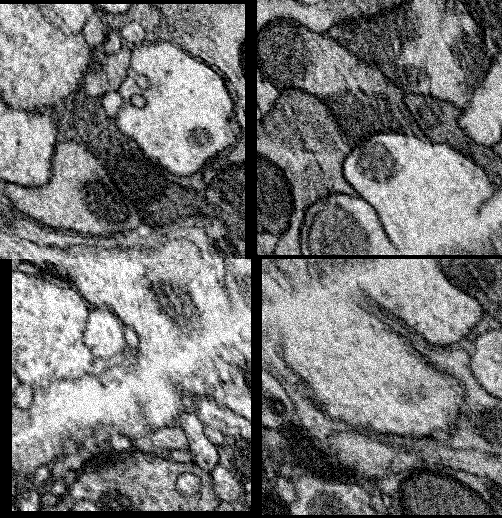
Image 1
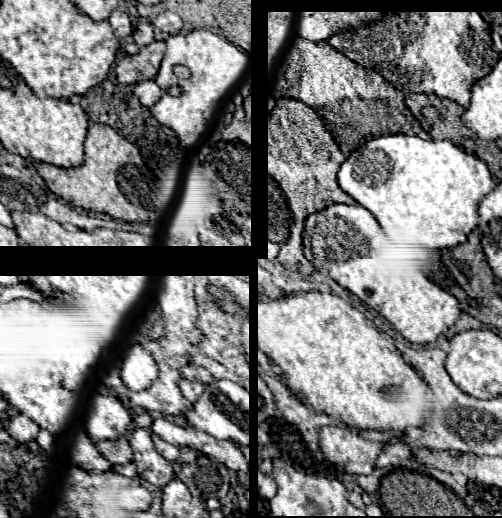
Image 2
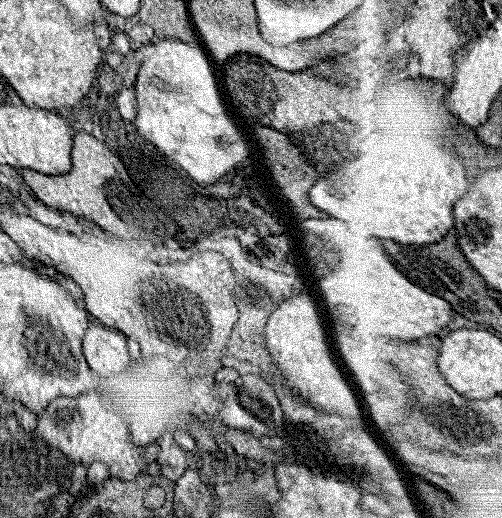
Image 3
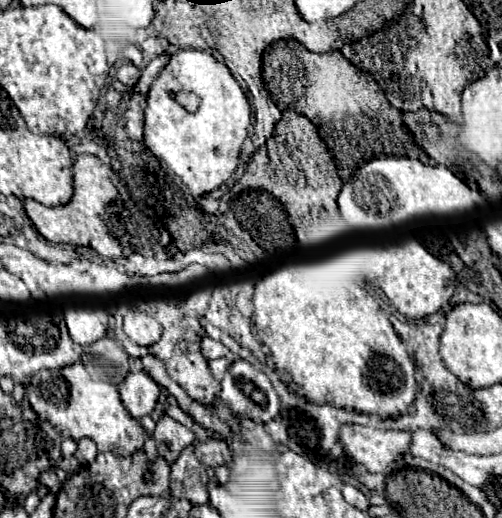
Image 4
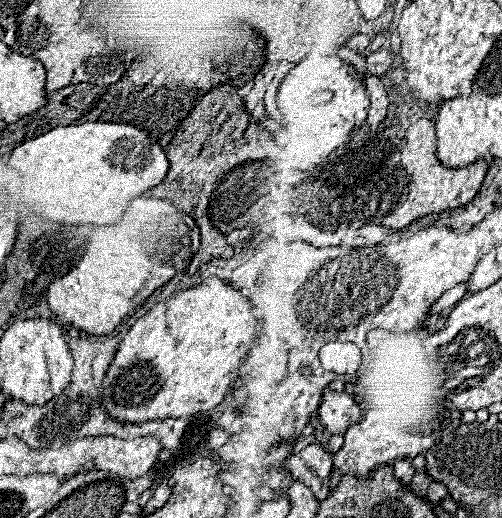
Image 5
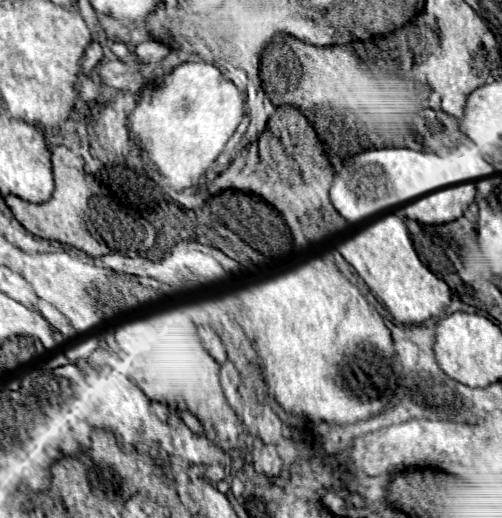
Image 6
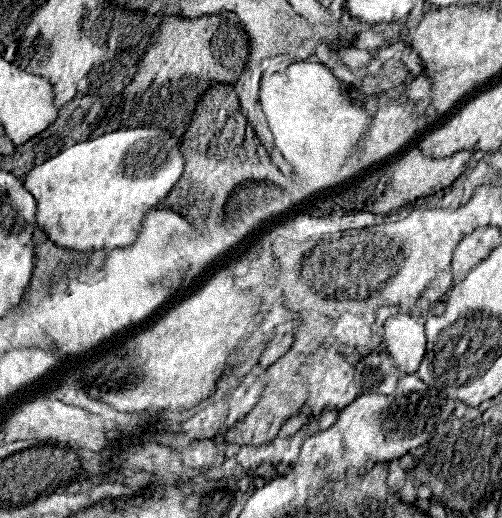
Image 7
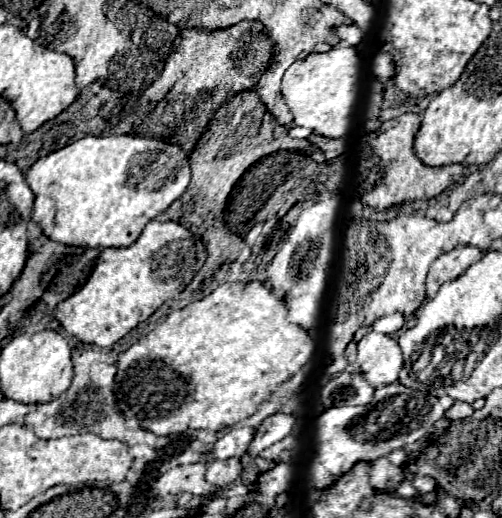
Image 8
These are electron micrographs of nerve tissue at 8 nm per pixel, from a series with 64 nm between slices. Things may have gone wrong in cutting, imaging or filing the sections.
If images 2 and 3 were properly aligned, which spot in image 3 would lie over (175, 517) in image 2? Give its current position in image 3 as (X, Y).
(186, 507)

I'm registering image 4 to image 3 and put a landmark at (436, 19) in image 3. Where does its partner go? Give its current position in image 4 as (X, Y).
(445, 53)

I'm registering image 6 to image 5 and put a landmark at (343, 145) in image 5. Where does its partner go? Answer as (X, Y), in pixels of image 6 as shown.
(147, 166)

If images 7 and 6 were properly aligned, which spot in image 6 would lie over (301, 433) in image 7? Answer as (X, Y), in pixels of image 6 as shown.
(184, 428)

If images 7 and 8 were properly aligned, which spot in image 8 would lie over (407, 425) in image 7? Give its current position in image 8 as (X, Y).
(396, 425)

